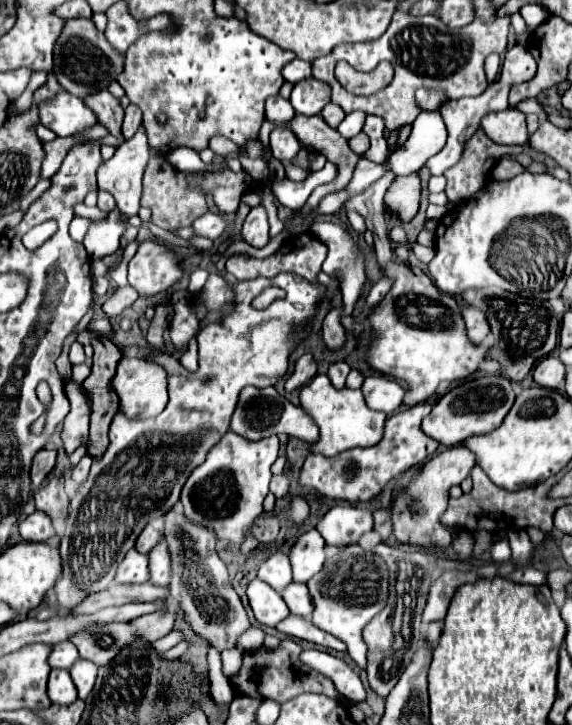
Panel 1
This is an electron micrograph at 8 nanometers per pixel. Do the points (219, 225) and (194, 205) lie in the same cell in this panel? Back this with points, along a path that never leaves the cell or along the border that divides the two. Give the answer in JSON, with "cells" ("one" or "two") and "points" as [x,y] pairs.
{"cells":"two","points":[[191,226],[199,217],[201,217],[201,215],[204,215],[206,212],[208,212]]}

